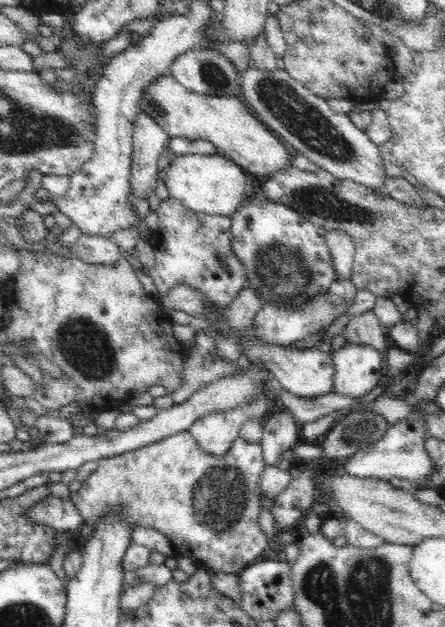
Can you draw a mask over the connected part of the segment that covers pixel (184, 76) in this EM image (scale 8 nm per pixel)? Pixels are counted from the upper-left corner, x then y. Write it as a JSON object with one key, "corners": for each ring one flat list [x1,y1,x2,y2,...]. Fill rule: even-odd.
{"corners":[[215,47,189,50,181,53,170,65,168,73,183,87,203,96,235,96,241,93,240,74,233,62]]}

